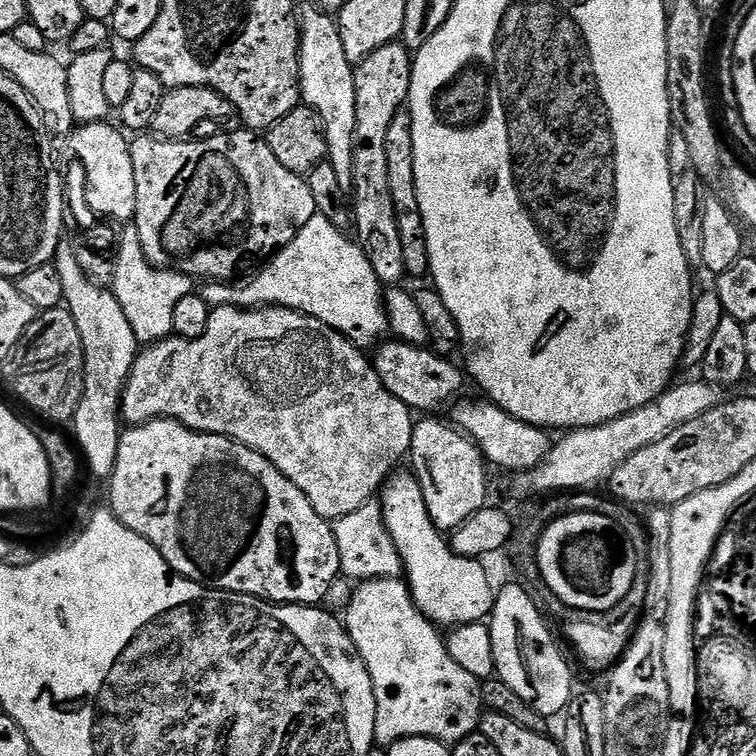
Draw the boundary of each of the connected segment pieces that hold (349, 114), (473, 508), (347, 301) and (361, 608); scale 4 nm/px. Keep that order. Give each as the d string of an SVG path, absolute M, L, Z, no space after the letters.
M311 2L299 5L300 22L300 95L307 107L324 119L327 163L334 166L338 182L348 190L352 187L354 170L354 134L356 133L356 73L354 65L342 50L340 25L329 13L314 7Z
M424 418L412 429L411 471L422 486L422 498L426 498L426 510L434 526L445 534L451 534L480 508L489 503L488 472L484 455L474 441L469 440L451 423L443 424L436 418Z
M317 214L302 226L302 230L298 230L294 242L277 252L267 266L261 267L251 277L253 280L249 284L239 285L241 294L256 296L255 303L260 306L289 308L310 314L341 332L357 348L375 349L389 331L382 285L370 262L366 262L366 254L359 243L348 238Z
M403 579L366 580L357 583L352 589L348 606L343 609L342 623L348 629L362 662L366 662L366 670L374 686L374 738L377 745L391 746L398 740L415 736L455 742L479 729L480 718L485 711L484 699L480 693L482 681L474 674L462 670L462 666L458 666L458 662L450 658L441 629L420 613L418 606L412 601L412 592Z

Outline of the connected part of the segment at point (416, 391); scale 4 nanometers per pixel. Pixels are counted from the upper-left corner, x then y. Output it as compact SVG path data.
M395 338L387 339L374 352L374 367L382 386L386 386L386 390L390 390L390 394L394 394L398 402L402 402L416 414L435 413L432 412L435 408L448 403L451 405L461 395L459 392L464 388L466 376L459 367L456 369L452 362L449 357L433 352L431 347L405 344L403 340Z

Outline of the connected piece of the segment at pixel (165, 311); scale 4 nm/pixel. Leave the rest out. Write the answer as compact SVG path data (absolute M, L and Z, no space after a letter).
M134 226L125 228L128 229L124 233L121 231L118 236L110 291L118 298L118 306L122 306L122 314L126 314L126 322L130 322L137 341L144 346L156 344L170 336L168 284L178 280L178 276L167 268L154 267L142 250L142 238L138 238L138 230Z

